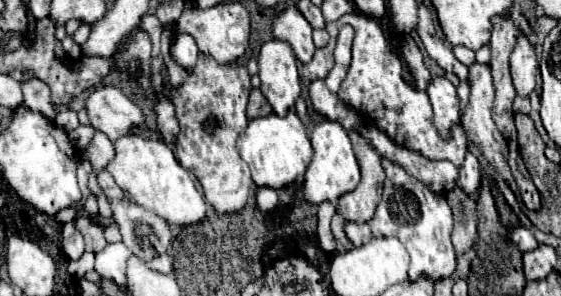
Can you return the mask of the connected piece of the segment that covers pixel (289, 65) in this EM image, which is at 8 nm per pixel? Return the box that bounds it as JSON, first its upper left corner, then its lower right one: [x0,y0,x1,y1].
[259,41,301,115]

